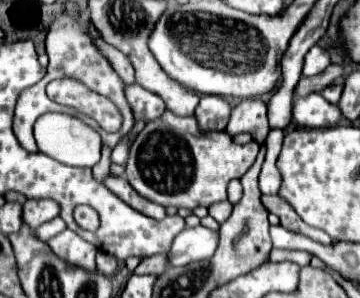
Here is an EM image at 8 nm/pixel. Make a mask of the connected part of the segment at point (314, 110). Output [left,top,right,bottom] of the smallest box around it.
[292,93,342,129]

